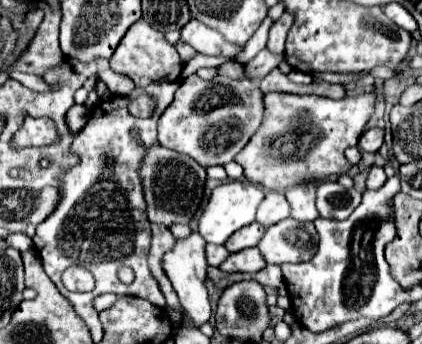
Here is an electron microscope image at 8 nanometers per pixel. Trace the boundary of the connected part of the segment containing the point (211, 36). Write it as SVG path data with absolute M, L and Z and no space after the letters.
M194 18L180 30L180 40L206 56L222 54L224 58L234 58L242 50L242 46L234 46L234 44L226 42L220 32L204 26L202 22L198 22Z

